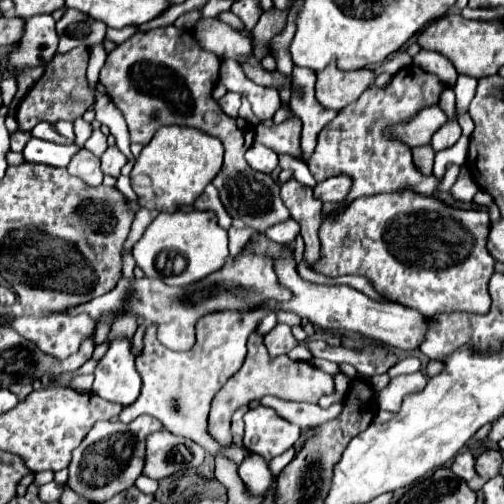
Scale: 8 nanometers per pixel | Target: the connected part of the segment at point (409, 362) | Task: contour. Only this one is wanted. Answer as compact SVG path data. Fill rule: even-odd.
M409 357L400 360L395 366L388 370L390 378L394 378L401 374L409 374L419 371L421 368L421 362L416 357Z

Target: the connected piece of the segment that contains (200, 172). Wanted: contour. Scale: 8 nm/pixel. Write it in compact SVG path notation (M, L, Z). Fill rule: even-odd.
M162 126L148 146L144 146L138 156L130 180L134 188L138 206L156 212L176 212L182 206L194 204L194 200L204 192L204 188L216 178L222 168L224 146L218 138L212 138L190 126Z

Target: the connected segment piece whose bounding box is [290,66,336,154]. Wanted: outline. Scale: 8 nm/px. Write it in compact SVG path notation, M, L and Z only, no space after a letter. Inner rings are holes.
M294 66L292 70L292 86L290 86L290 108L302 120L302 146L304 154L312 154L316 146L316 134L326 126L336 112L324 108L314 96L316 72L308 68Z

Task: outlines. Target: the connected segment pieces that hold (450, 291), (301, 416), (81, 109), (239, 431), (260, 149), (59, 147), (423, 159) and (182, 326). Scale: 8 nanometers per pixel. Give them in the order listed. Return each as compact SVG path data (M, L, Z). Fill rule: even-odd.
M412 188L388 194L356 198L344 210L324 218L320 226L320 258L312 266L314 272L338 278L346 274L366 276L376 292L390 302L416 308L422 314L452 314L474 312L486 314L492 306L488 282L494 274L494 258L488 254L490 216L486 210L454 208L434 196L416 194Z
M266 396L264 400L260 400L260 404L270 406L282 418L288 418L290 422L298 424L300 428L310 428L310 426L324 424L324 422L336 418L336 414L340 414L342 408L344 408L344 402L336 402L328 410L322 410L318 404L290 402L290 400L280 400L280 398L274 398L274 396Z
M84 46L70 50L68 54L56 54L56 58L46 66L42 78L20 102L16 110L18 128L32 130L42 120L56 124L60 120L74 122L76 118L80 118L94 104L94 96L86 84L86 66L88 66L88 50L84 50Z
M248 406L238 408L238 410L234 412L234 416L232 416L232 434L234 434L234 436L242 436L242 434L244 434L244 422L242 422L242 416L244 416L246 410L248 410Z
M254 144L248 150L246 160L250 162L250 166L254 170L262 170L266 174L272 174L278 166L278 154L272 148L266 148L266 146L260 146L260 144Z
M30 138L24 146L24 158L28 162L48 164L48 166L68 166L72 154L78 152L76 144L56 144L42 138Z
M430 145L416 147L412 151L413 160L416 167L426 176L432 174L434 154L435 152L432 150Z
M240 252L234 260L230 260L216 274L210 274L208 278L194 282L192 286L174 288L174 286L168 286L154 278L140 278L134 282L128 282L126 278L122 278L112 292L98 296L86 304L76 306L76 308L70 308L68 312L70 314L78 314L78 312L92 314L94 322L98 322L100 316L110 316L110 312L118 312L122 308L124 298L128 296L128 290L134 290L132 300L130 300L132 312L136 316L142 316L148 324L158 324L158 338L170 350L188 350L194 346L194 324L204 312L208 314L212 310L224 310L224 308L230 308L230 310L244 308L246 310L246 308L258 306L270 298L282 300L282 302L290 298L290 290L282 288L276 282L274 264L270 258Z

